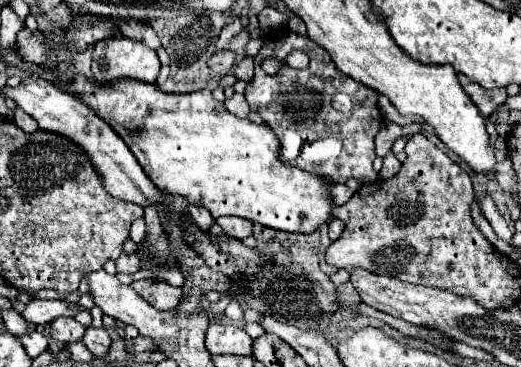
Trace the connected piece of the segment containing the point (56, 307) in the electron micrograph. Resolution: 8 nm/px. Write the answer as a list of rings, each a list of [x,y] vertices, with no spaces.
[[[31,300],[29,304],[25,304],[25,310],[21,312],[21,316],[27,322],[45,326],[59,316],[73,316],[73,310],[63,300]]]

